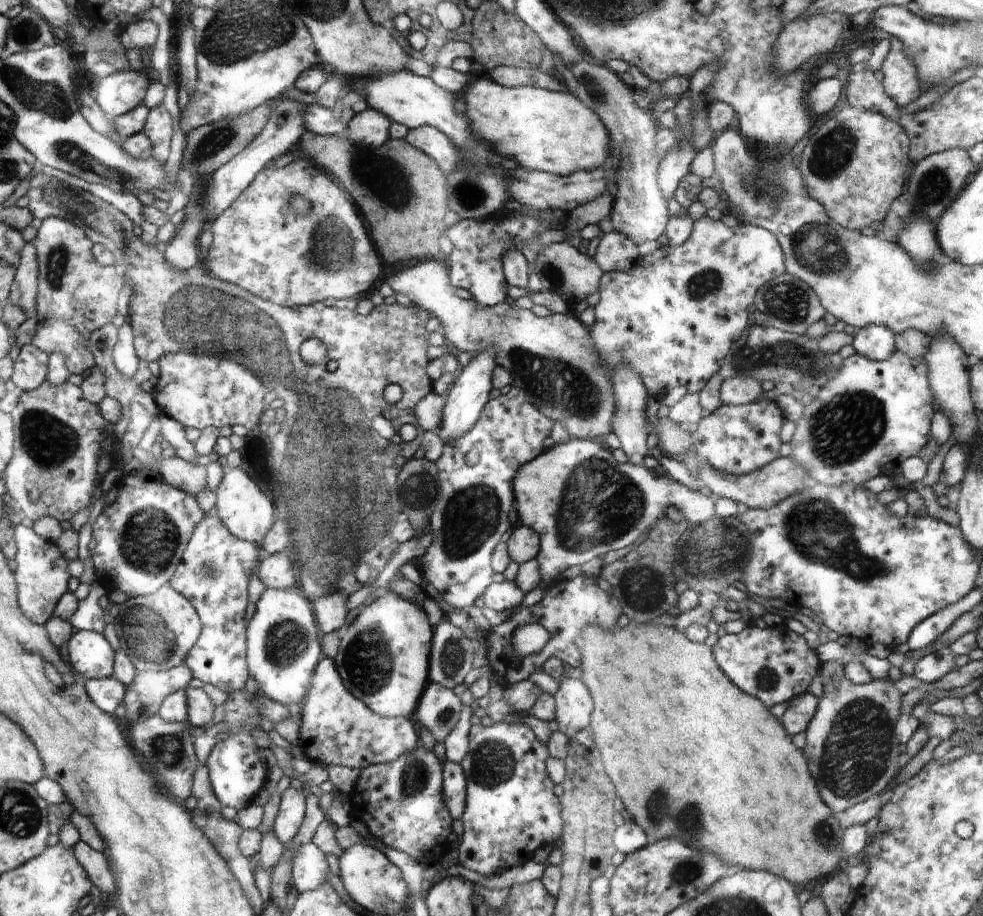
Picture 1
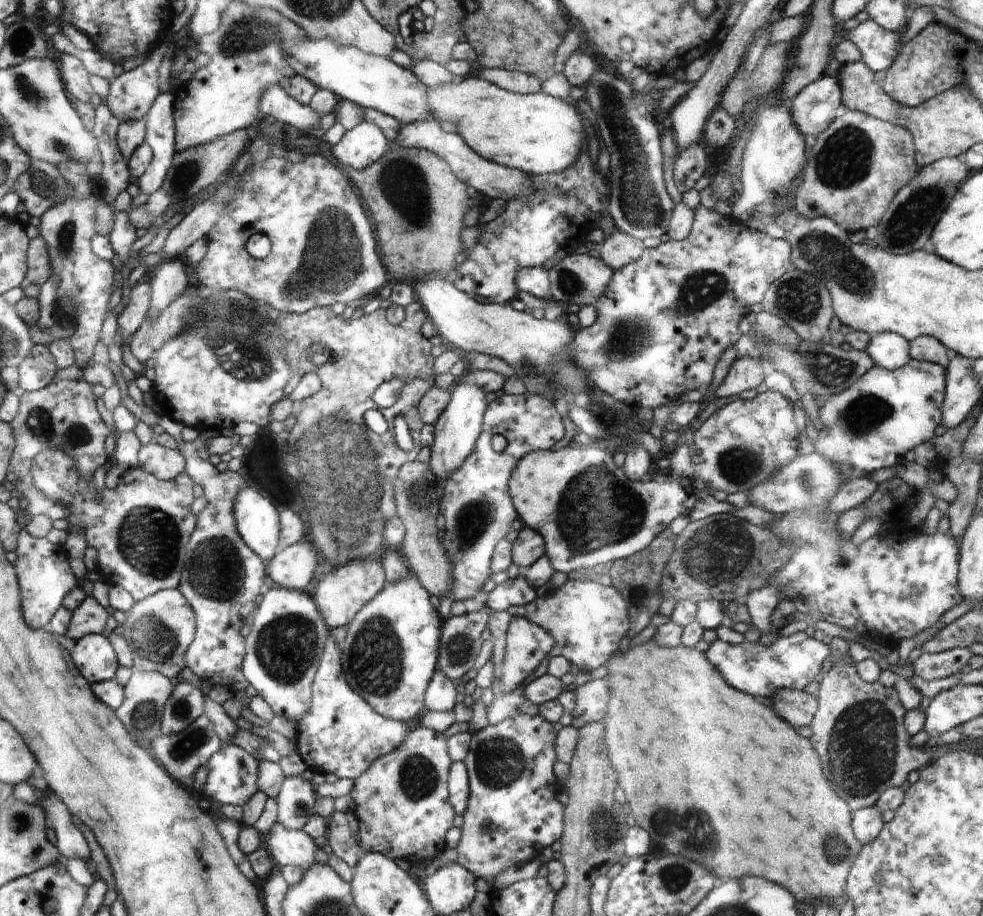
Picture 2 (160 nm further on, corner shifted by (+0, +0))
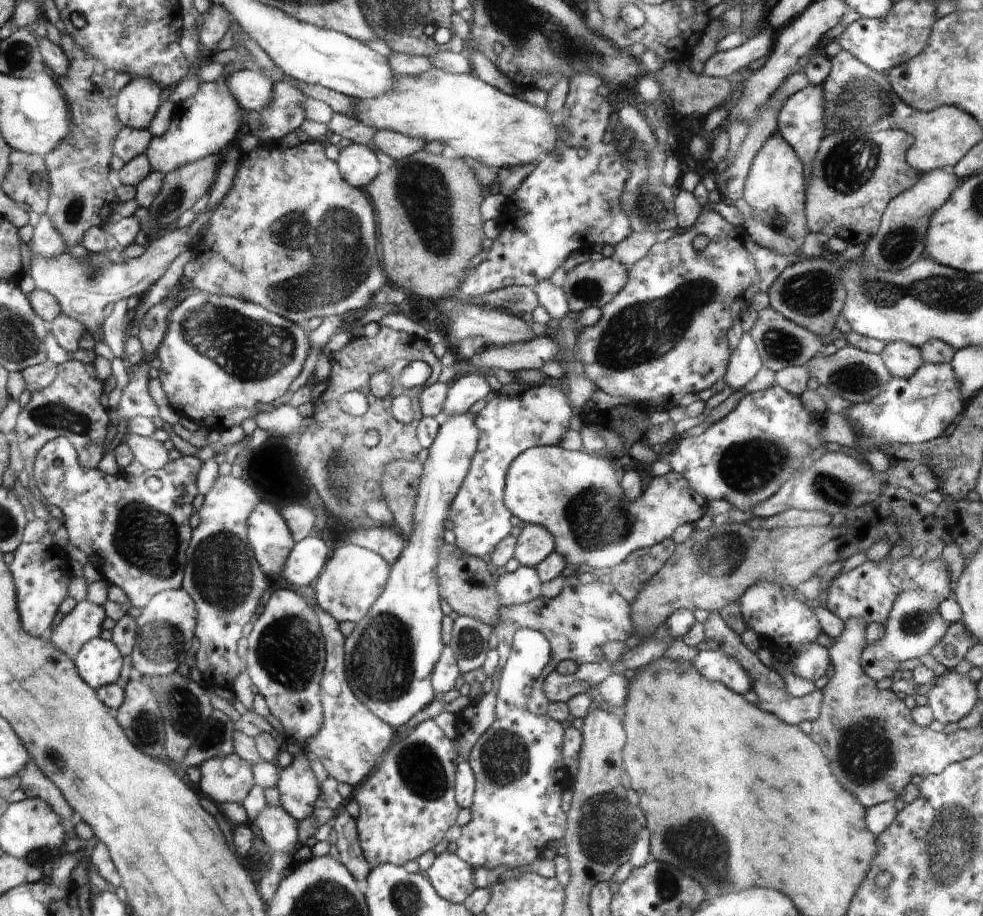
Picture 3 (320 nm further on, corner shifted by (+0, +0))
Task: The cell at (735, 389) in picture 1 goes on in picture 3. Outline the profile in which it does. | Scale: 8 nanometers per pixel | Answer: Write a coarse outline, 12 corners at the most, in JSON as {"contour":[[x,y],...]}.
{"contour":[[743,333],[724,382],[742,390],[763,367],[750,333]]}

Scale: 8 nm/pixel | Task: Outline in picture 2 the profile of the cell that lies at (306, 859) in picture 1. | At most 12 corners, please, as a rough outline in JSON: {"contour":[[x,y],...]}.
{"contour":[[278,822],[263,837],[277,867],[314,863],[318,848],[306,832]]}

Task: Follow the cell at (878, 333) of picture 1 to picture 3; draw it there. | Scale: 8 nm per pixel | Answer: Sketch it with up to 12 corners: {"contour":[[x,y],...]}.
{"contour":[[896,341],[879,354],[898,378],[925,362],[917,346]]}

